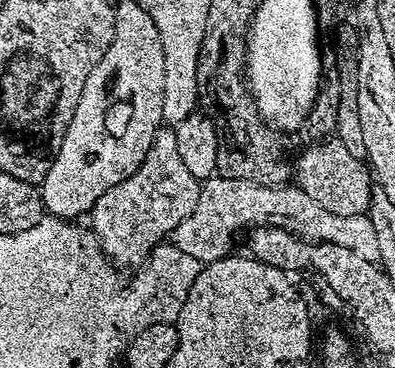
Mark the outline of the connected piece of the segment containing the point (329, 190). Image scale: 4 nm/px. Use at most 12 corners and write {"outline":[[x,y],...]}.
{"outline":[[337,139],[293,164],[296,186],[336,217],[366,215],[372,172]]}

